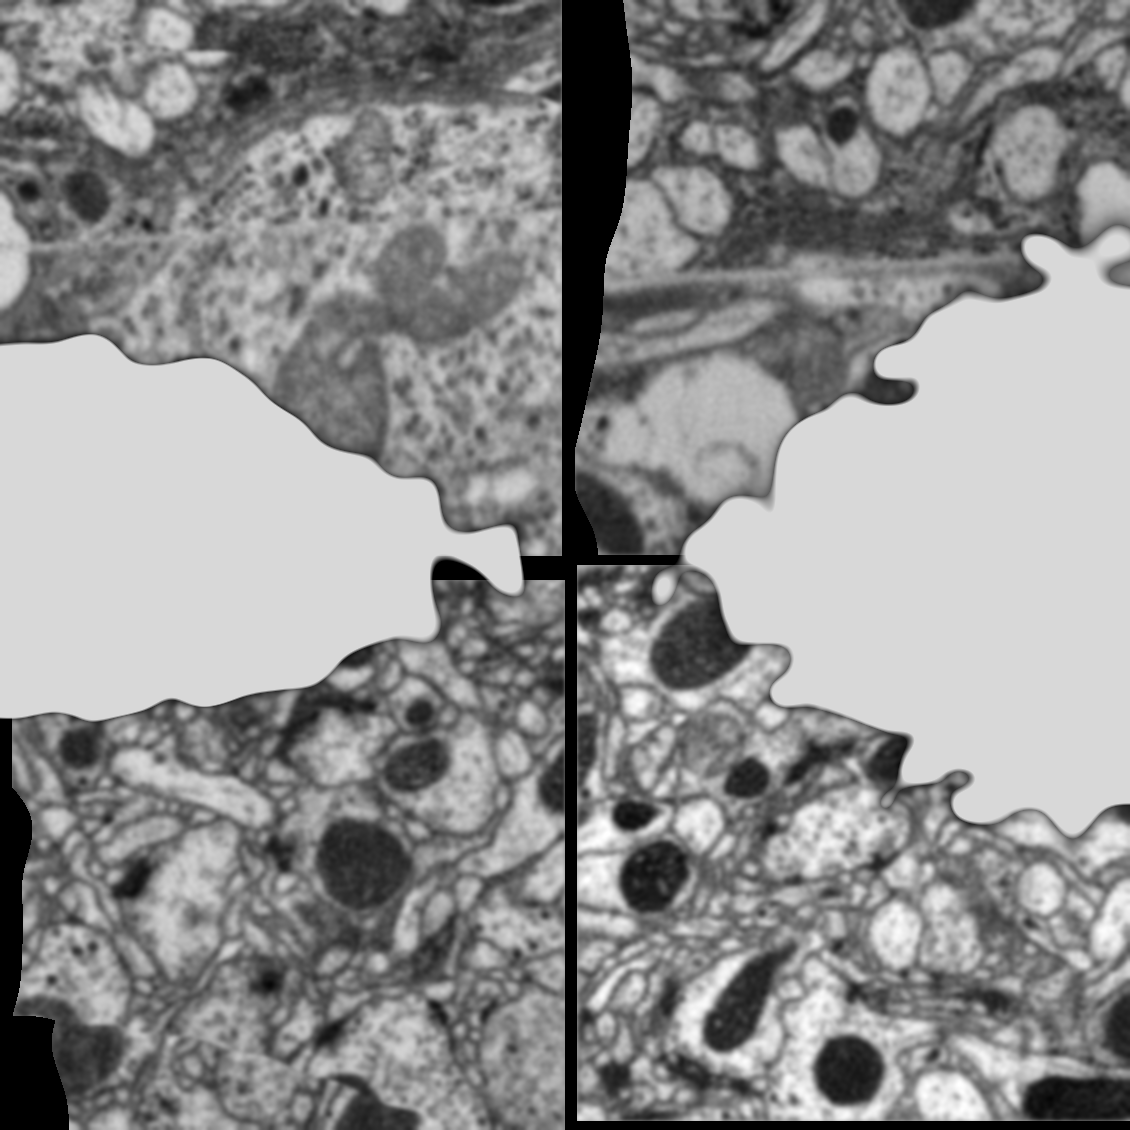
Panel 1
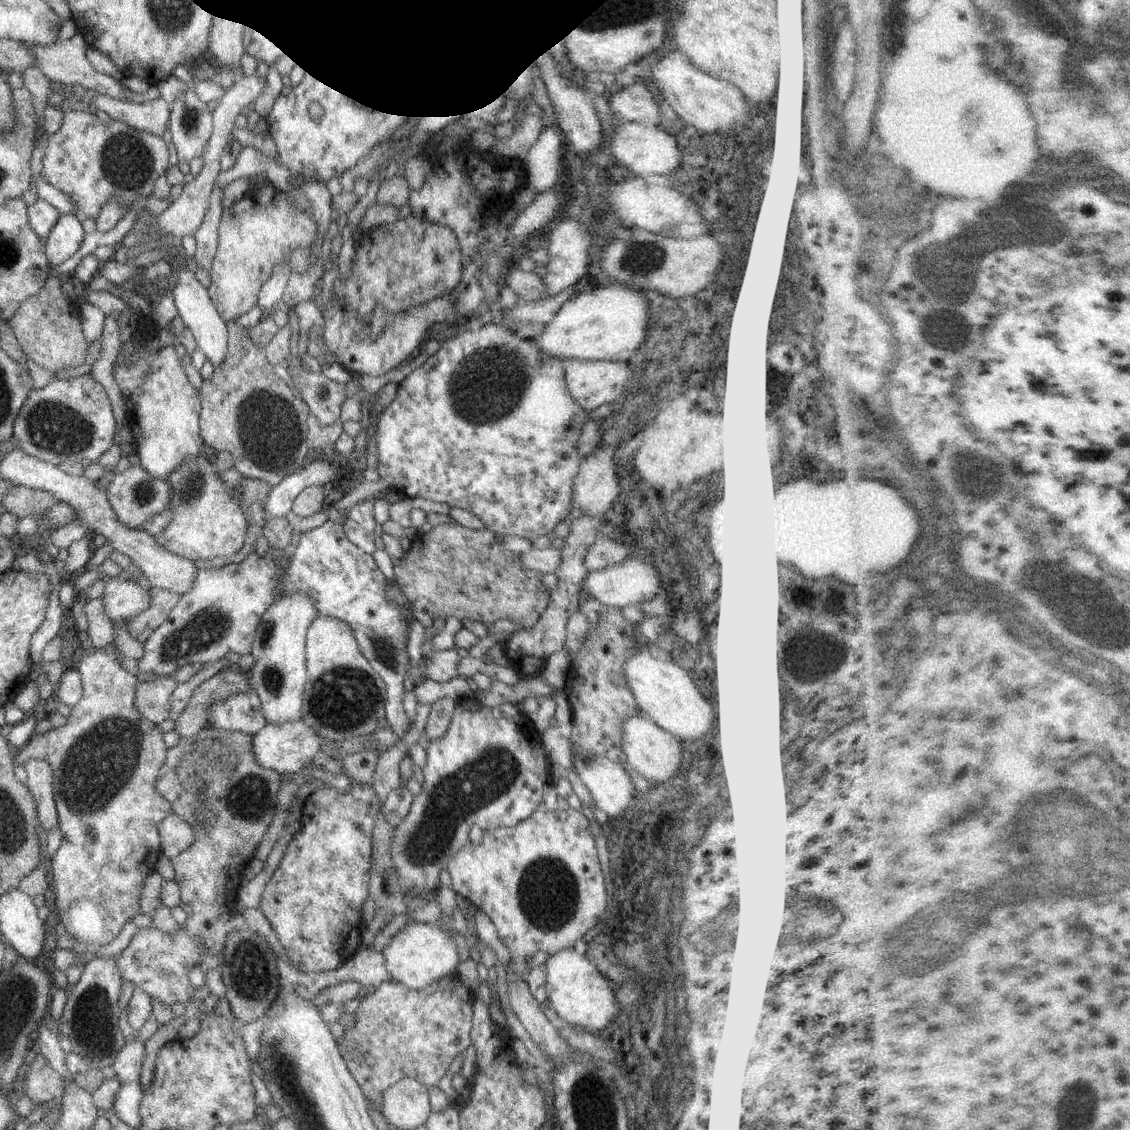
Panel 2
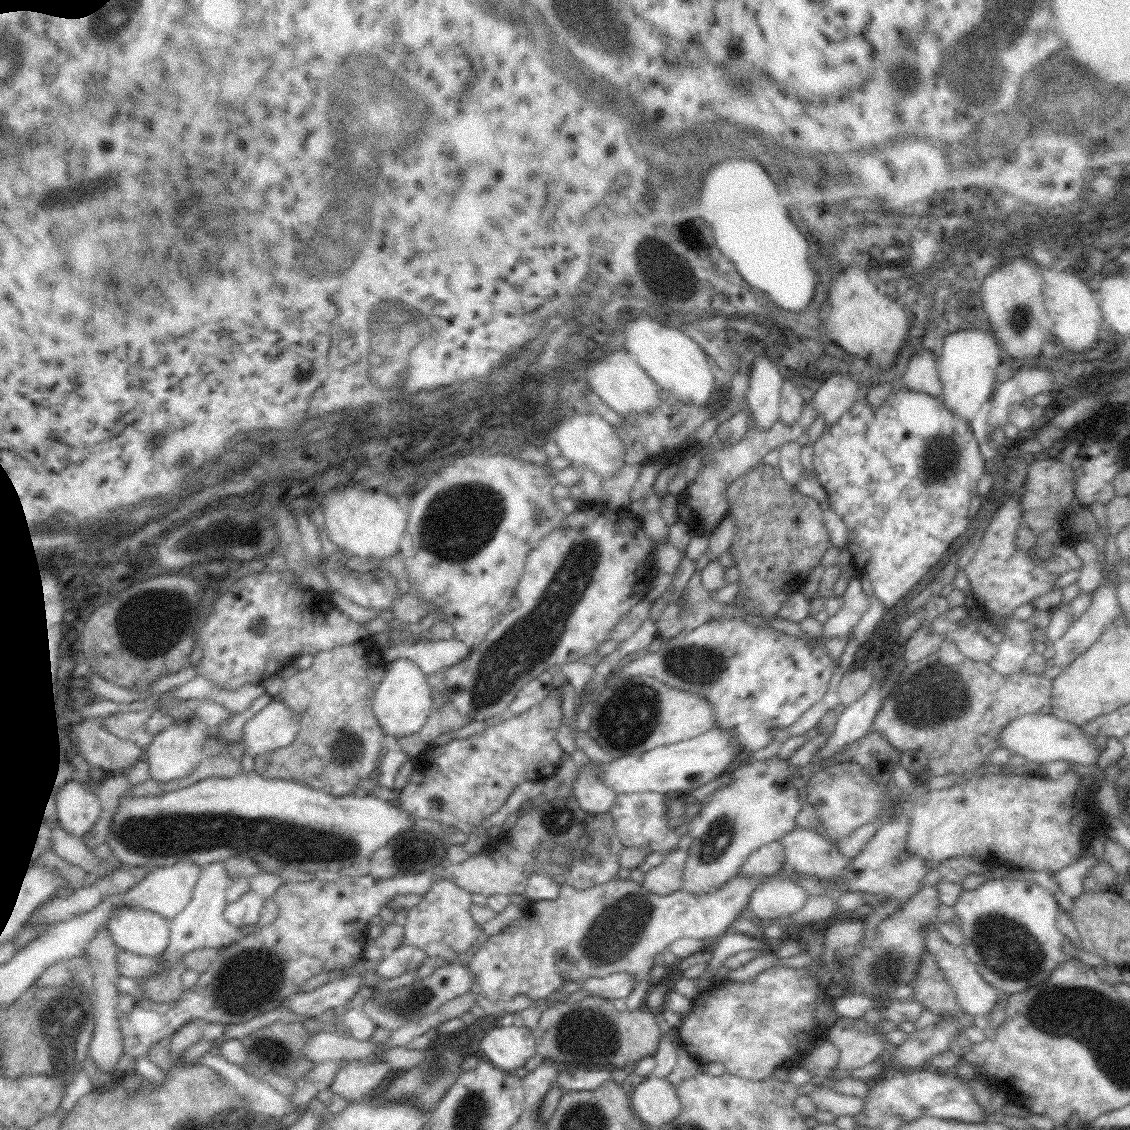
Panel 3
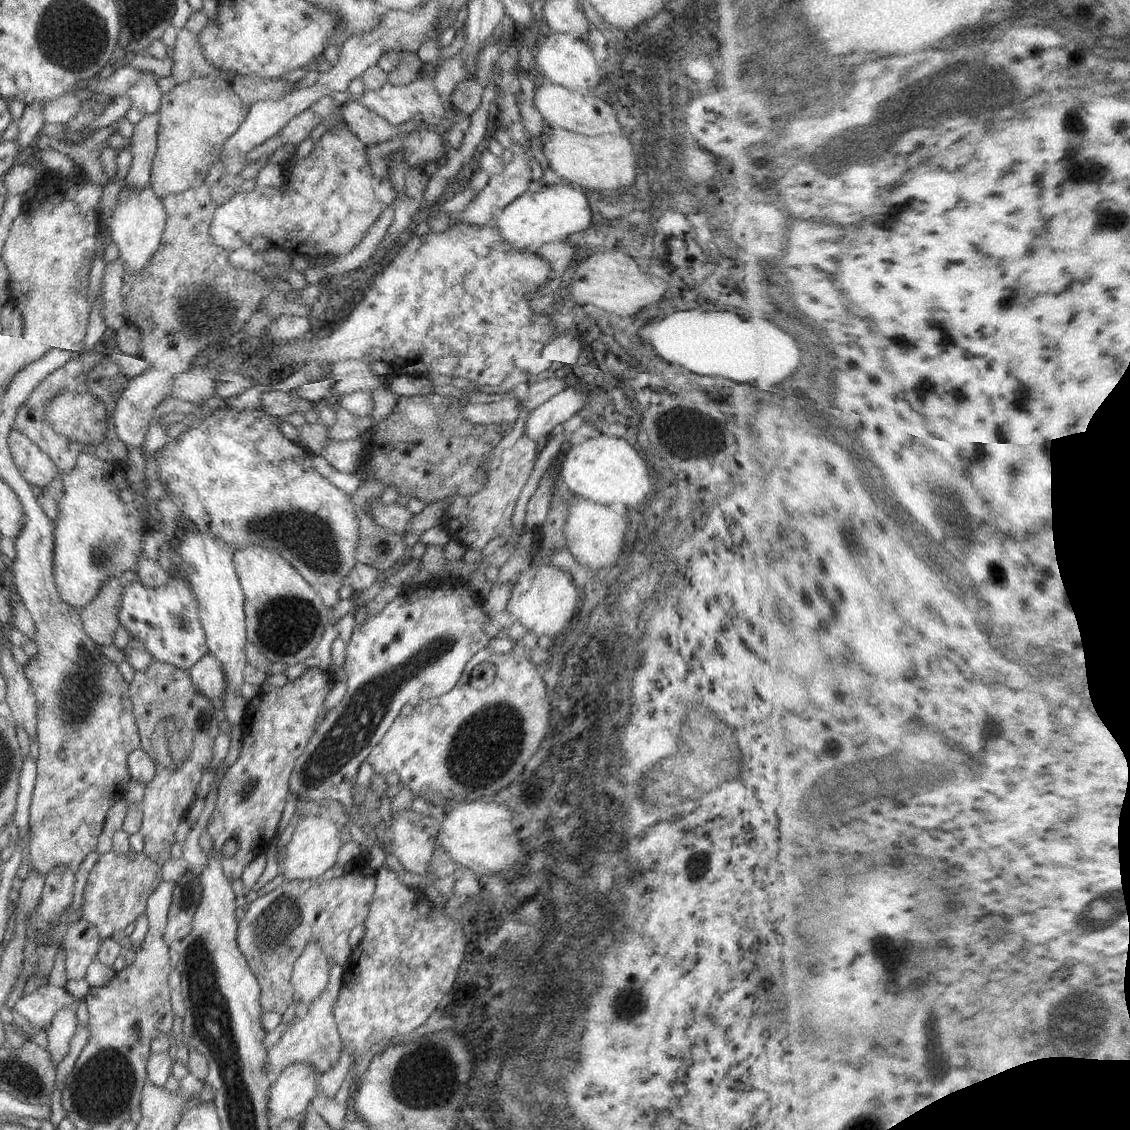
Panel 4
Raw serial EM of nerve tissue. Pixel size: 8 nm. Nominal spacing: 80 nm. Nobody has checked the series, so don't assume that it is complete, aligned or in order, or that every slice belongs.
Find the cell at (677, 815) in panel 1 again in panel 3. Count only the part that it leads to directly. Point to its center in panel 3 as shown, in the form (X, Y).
(592, 797)

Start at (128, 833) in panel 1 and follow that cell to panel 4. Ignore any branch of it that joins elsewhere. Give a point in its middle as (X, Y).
(142, 142)

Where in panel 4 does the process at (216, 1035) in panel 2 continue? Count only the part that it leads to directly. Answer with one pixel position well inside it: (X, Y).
(130, 1011)

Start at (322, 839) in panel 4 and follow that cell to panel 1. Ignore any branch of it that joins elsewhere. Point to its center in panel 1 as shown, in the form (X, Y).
(895, 928)

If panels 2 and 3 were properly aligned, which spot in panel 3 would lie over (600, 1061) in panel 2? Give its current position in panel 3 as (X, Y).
(283, 511)

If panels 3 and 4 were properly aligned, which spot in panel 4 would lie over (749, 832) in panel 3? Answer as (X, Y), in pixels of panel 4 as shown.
(89, 516)

